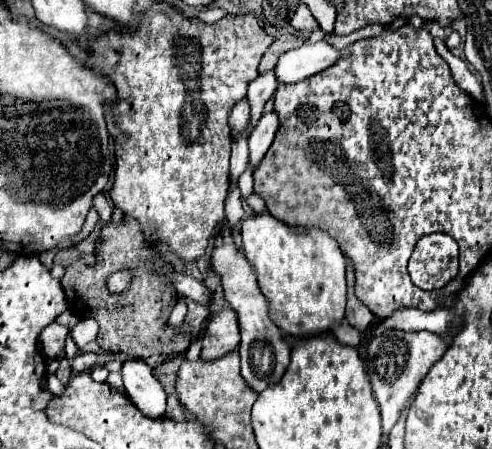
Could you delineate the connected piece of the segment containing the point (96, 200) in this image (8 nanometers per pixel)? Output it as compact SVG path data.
M99 193L97 197L93 197L93 207L95 207L95 211L99 213L101 223L109 223L113 205L111 205L111 201L109 201L109 197L107 197L105 193Z

